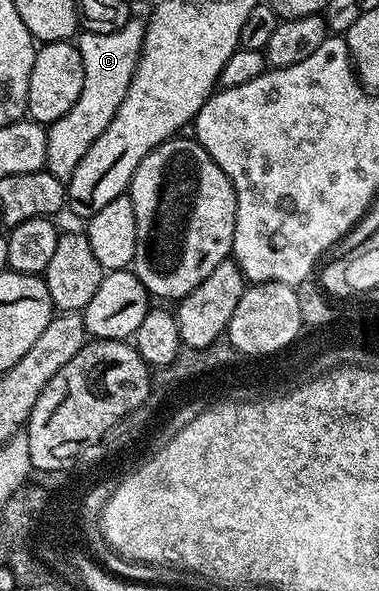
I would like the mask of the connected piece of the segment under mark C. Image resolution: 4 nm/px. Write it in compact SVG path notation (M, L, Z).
M131 19L120 31L110 33L81 32L76 44L80 51L81 58L84 59L84 83L82 84L80 96L76 99L76 104L68 111L67 115L62 115L60 119L54 120L46 129L48 139L48 155L46 156L47 172L55 175L61 181L68 181L76 165L80 163L84 152L88 151L92 143L96 141L107 129L108 123L115 117L120 103L127 94L127 89L131 83L135 67L138 65L139 55L142 51L143 35L145 24L138 19Z

